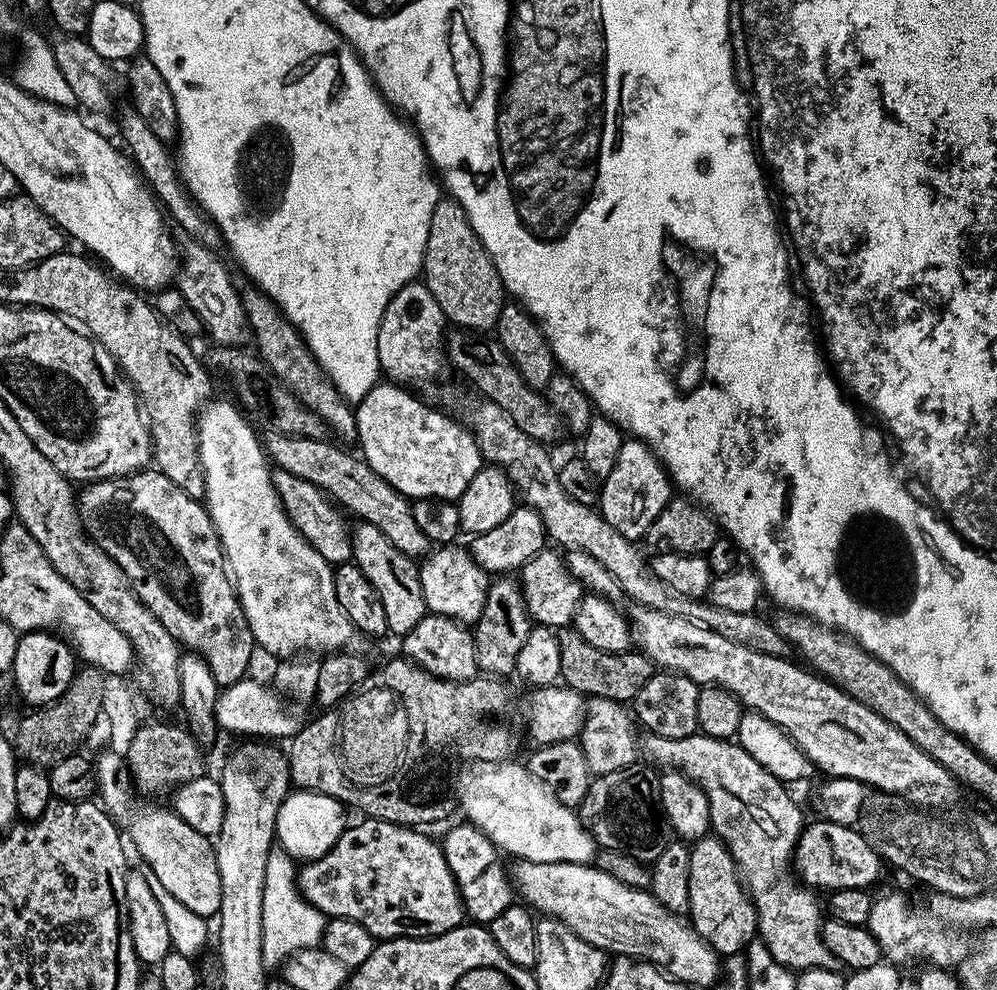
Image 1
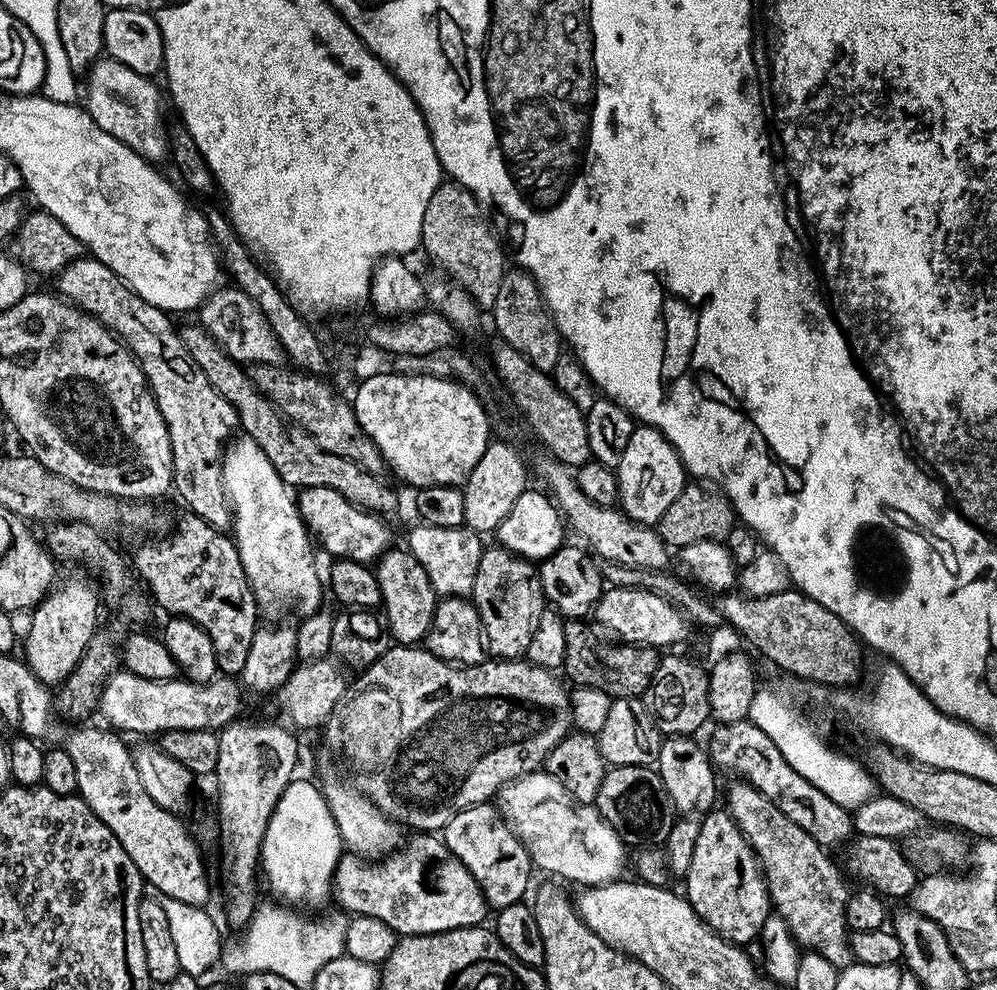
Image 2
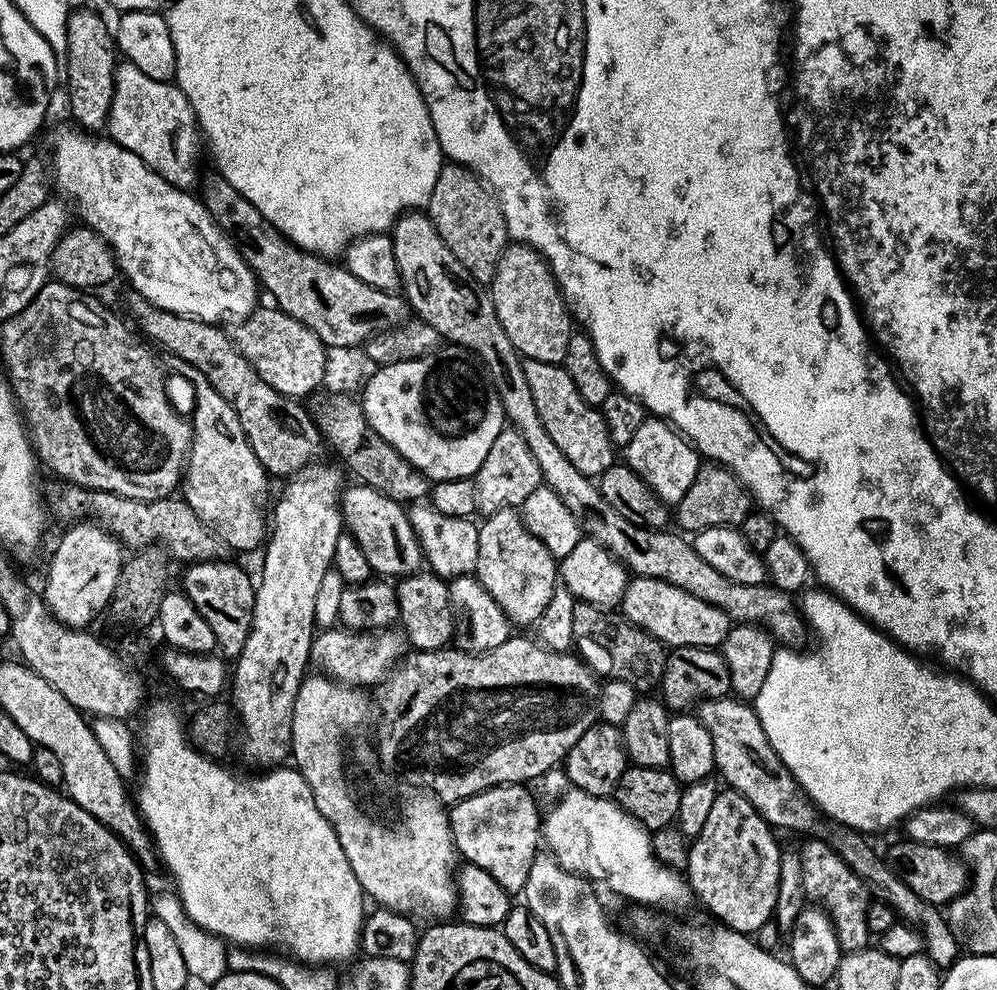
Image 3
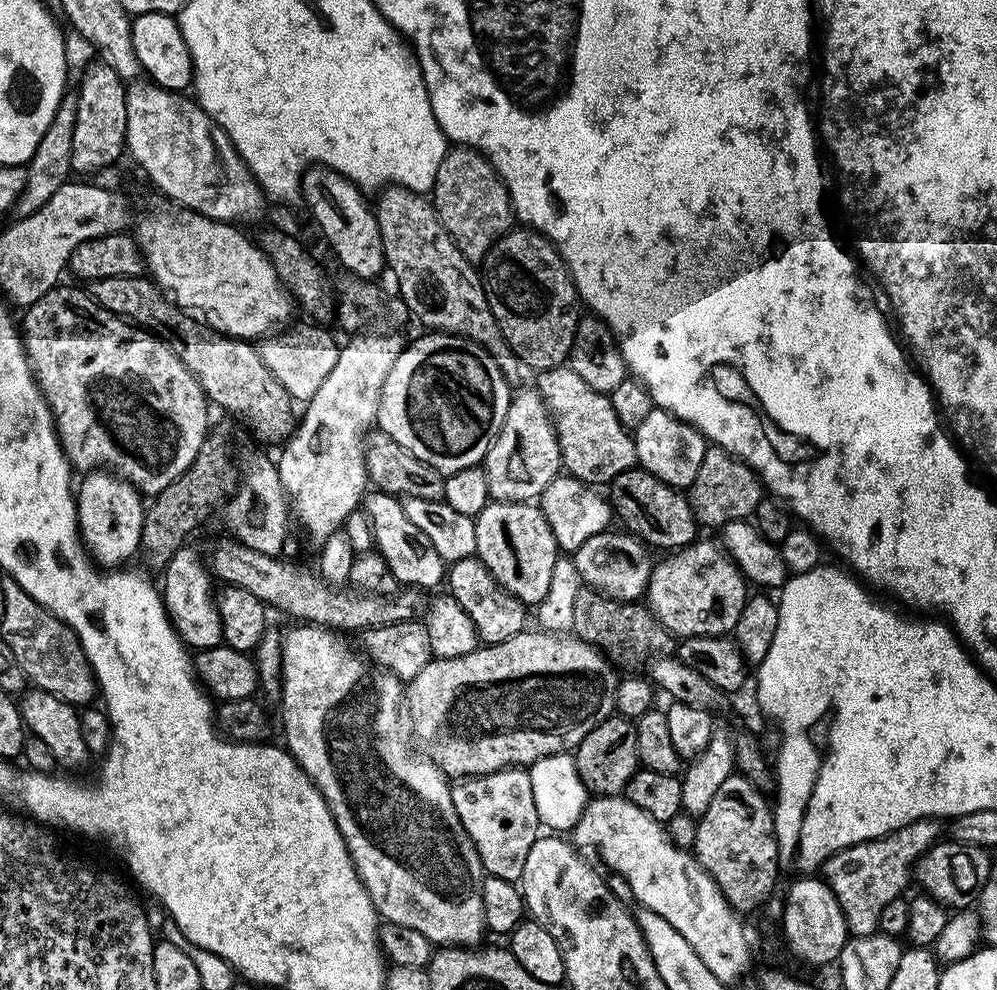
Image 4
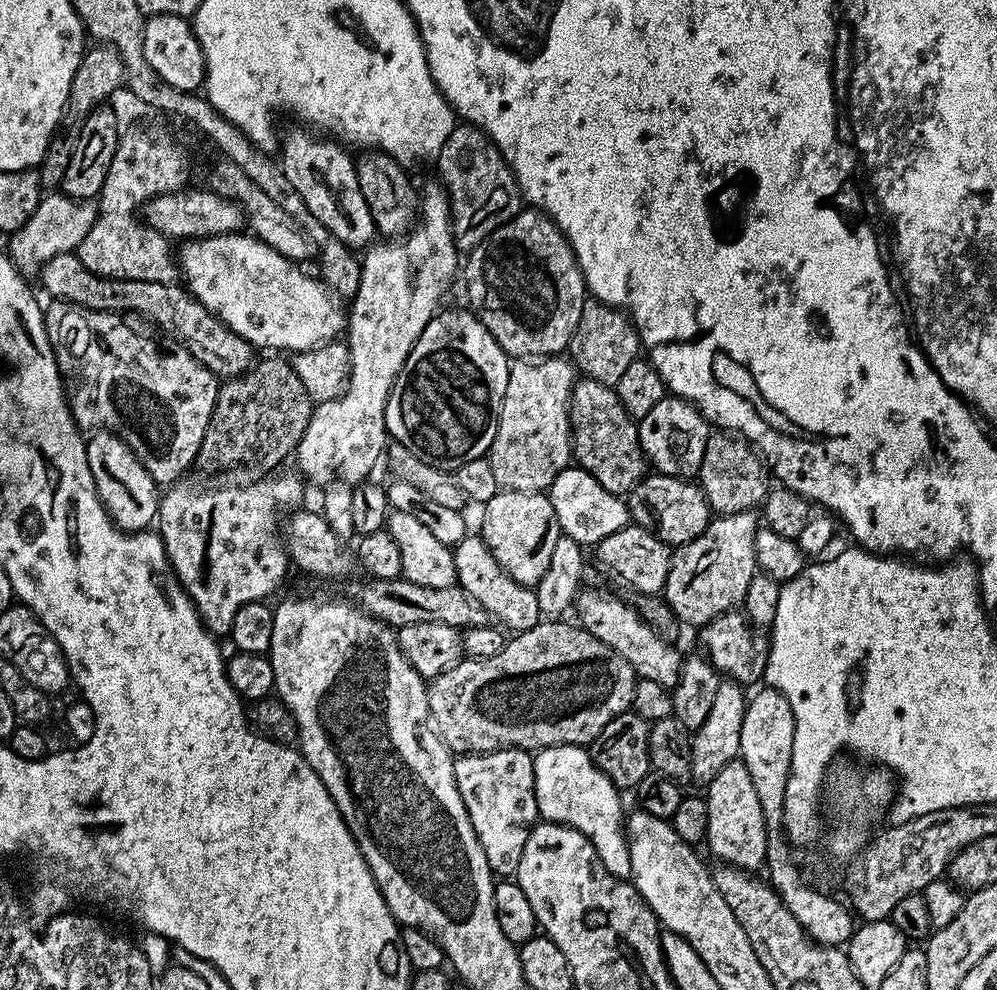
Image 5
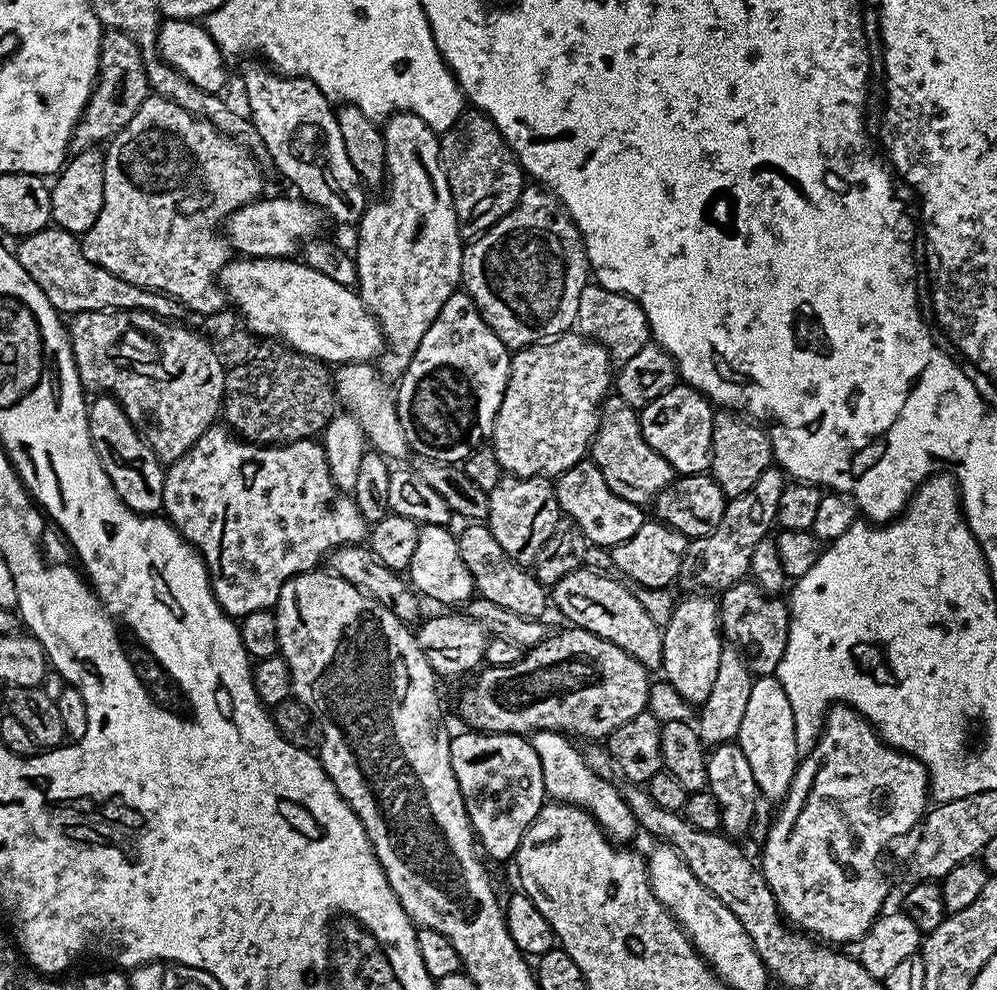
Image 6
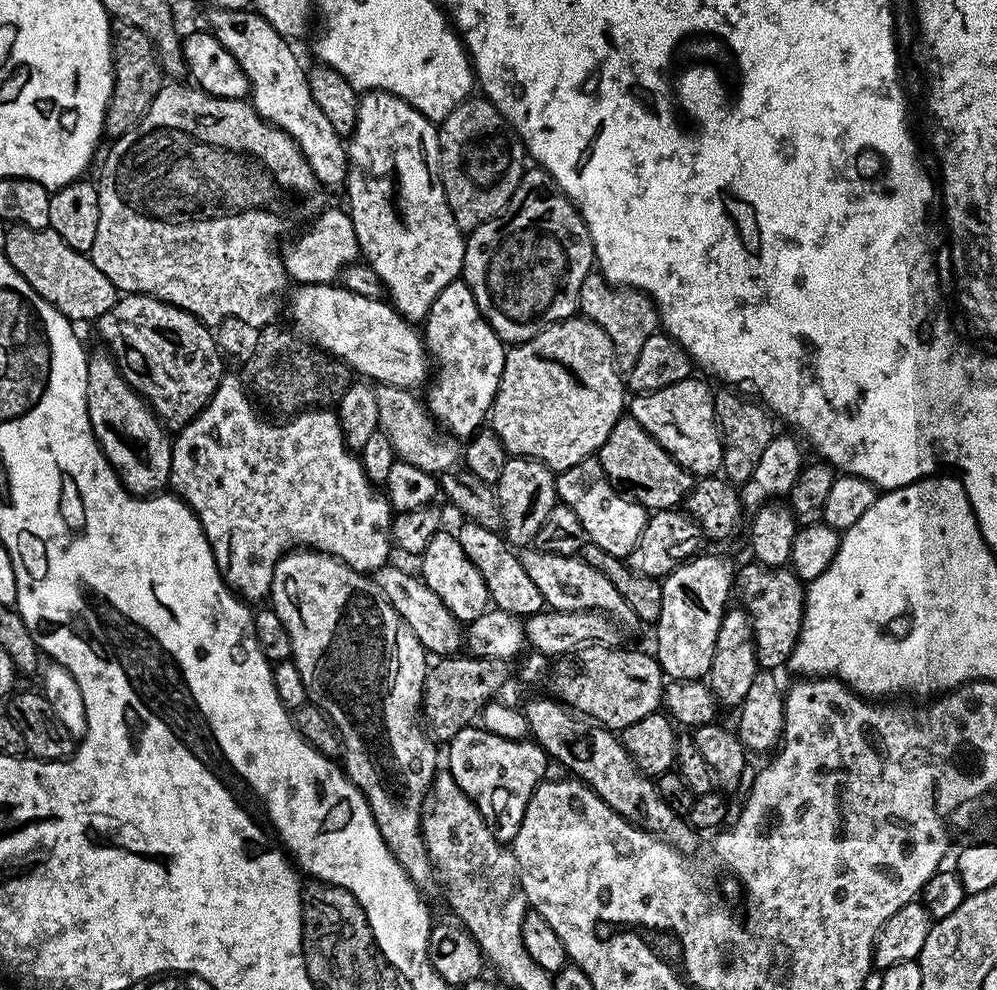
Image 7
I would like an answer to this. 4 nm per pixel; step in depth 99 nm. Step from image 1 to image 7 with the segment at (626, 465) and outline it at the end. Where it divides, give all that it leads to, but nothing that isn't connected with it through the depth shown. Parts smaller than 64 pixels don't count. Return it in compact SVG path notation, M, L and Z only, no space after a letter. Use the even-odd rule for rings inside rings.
M689 378L683 380L682 382L674 382L674 386L666 386L662 390L657 392L642 392L636 395L633 395L630 400L630 415L637 420L640 425L653 436L654 439L658 441L662 447L666 449L669 454L671 454L677 462L679 462L683 468L688 472L691 472L693 477L703 478L710 476L716 473L719 473L724 467L724 442L720 435L720 426L716 423L716 401L714 399L713 389L708 389L702 381L696 380L697 378Z

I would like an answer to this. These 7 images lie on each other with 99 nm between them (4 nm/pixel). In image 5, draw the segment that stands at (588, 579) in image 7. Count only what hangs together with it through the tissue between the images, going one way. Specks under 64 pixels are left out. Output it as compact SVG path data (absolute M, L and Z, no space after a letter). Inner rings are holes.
M581 590L576 593L575 612L579 627L594 634L598 642L610 646L610 650L618 653L636 671L639 679L658 682L658 686L666 686L669 690L675 688L680 677L682 652L679 652L679 647L670 645L662 639L636 613L627 599L619 600L616 596L599 596L596 592Z

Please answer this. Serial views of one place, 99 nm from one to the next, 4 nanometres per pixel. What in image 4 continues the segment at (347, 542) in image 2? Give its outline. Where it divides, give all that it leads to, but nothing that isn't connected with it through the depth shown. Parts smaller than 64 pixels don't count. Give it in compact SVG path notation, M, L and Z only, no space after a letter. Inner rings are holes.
M372 490L362 501L362 510L368 516L372 527L372 542L375 551L386 558L386 566L394 573L397 585L415 586L417 589L432 588L435 584L443 585L446 580L446 561L434 550L430 538L406 518L397 497L379 490Z

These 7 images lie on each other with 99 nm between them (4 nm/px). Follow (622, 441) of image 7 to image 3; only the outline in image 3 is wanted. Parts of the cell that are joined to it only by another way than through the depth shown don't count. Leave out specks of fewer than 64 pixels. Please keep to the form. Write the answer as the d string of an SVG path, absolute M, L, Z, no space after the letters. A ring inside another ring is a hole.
M524 360L522 374L526 374L534 406L538 406L538 418L542 418L542 426L546 426L546 434L550 434L558 450L562 450L562 454L574 462L582 476L600 477L617 459L618 452L606 430L606 422L599 407L584 401L570 374L566 374L564 367L559 364Z

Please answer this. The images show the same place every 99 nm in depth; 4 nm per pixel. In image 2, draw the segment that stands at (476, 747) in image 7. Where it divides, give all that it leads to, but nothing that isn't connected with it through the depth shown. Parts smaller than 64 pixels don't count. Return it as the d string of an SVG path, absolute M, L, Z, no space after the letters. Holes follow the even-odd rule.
M491 803L475 804L454 814L454 818L450 818L450 822L442 830L442 839L444 845L456 855L458 862L462 862L466 870L470 870L482 894L488 899L489 909L499 910L521 903L529 895L528 883L532 880L532 872L534 873L532 859L499 807Z

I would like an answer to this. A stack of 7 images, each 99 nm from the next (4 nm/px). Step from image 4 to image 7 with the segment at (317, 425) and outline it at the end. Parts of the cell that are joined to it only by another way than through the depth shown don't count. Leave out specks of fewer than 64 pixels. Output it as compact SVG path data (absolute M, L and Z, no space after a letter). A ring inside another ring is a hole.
M368 90L360 96L358 122L354 126L346 147L348 149L346 189L348 188L349 204L347 204L347 207L350 209L350 215L354 222L354 234L358 238L363 263L372 267L374 274L378 274L378 278L384 283L387 299L405 320L423 322L428 318L430 306L434 306L434 298L438 298L438 294L442 294L442 290L446 290L446 286L450 286L450 282L454 282L461 275L464 267L464 242L466 239L465 233L461 232L460 227L454 222L448 199L444 193L444 187L440 181L440 138L437 125L433 121L426 119L416 108L411 108L402 97L383 90Z

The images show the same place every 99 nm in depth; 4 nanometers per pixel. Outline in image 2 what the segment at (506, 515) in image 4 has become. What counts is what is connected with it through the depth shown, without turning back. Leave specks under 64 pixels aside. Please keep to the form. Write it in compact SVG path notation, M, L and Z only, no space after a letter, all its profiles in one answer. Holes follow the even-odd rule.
M485 547L470 599L482 618L487 655L498 660L521 659L546 607L537 565L505 548Z

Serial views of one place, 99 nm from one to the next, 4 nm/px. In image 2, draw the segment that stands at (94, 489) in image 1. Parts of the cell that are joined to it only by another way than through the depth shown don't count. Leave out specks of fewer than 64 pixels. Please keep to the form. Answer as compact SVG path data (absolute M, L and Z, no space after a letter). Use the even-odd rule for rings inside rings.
M184 514L180 532L169 540L156 540L137 550L134 572L152 591L154 604L156 599L157 606L165 608L169 617L194 622L210 634L216 666L221 673L243 673L246 654L250 654L250 642L258 627L258 609L231 535L210 526L202 518Z

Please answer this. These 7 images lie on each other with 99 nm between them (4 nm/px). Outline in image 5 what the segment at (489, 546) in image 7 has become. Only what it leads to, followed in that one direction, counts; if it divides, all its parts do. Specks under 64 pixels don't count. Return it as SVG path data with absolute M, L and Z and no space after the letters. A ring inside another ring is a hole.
M479 534L464 536L462 542L458 542L452 548L452 557L456 583L462 586L462 590L466 590L466 594L470 594L480 603L482 610L486 610L497 625L503 626L509 633L519 634L541 623L542 617L538 610L535 591L514 582L514 578L510 578L510 574L506 574L506 570L498 566L498 558L490 554L483 536Z

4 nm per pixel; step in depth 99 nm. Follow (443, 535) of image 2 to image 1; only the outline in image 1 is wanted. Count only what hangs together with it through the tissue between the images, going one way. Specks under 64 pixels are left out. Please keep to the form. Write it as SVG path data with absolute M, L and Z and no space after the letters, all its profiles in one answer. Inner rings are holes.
M437 547L420 564L422 594L431 615L445 616L462 625L474 626L482 614L482 608L486 606L490 576L482 570L482 566L478 566L478 562L474 562L471 551L464 549L463 552L456 547Z

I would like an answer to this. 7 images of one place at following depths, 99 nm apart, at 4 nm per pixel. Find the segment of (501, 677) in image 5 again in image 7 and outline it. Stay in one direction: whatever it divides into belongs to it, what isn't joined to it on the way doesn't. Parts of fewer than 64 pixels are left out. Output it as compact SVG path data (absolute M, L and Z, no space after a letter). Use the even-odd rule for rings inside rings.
M590 644L555 661L551 695L582 713L591 714L605 728L623 730L630 722L657 711L664 698L666 677L655 655L627 652L621 646Z

